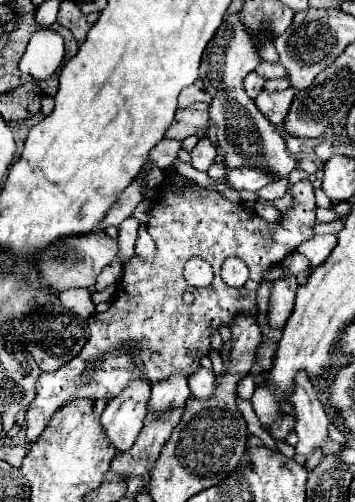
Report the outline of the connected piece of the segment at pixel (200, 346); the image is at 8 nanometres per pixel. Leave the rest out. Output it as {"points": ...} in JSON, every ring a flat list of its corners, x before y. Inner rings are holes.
{"points":[[308,179,298,181,292,187,292,197,292,209,278,223,266,223,242,207,242,203,230,203,214,191,196,187,196,191,172,193,168,187,162,187,146,223,158,253,152,261,132,257,126,263,118,283,118,295,108,311,94,313,88,319,90,339,82,351,58,371,40,375,36,399,26,413,26,437,38,439,52,415,70,401,110,401,138,377,154,385,174,373,196,373,200,359,210,355,212,331,218,331,220,325,230,327,238,315,256,315,256,289,264,271,280,263,304,239,312,237,312,225,316,223,312,183],[190,257,200,257,212,265,214,279,210,287,192,287,186,283,182,271],[228,257,242,259,250,269,246,285,238,289,228,287,220,277,220,267],[184,291,194,293,196,299,192,305,184,305]]}

